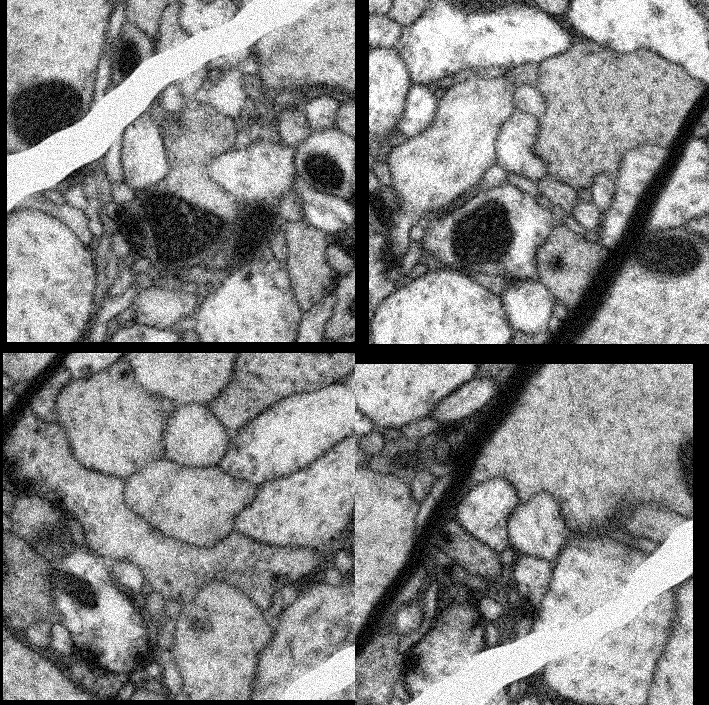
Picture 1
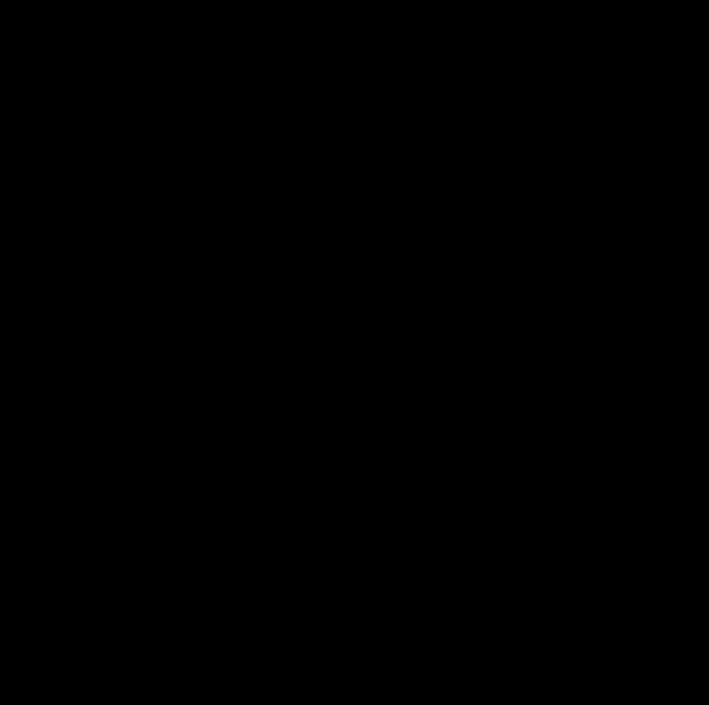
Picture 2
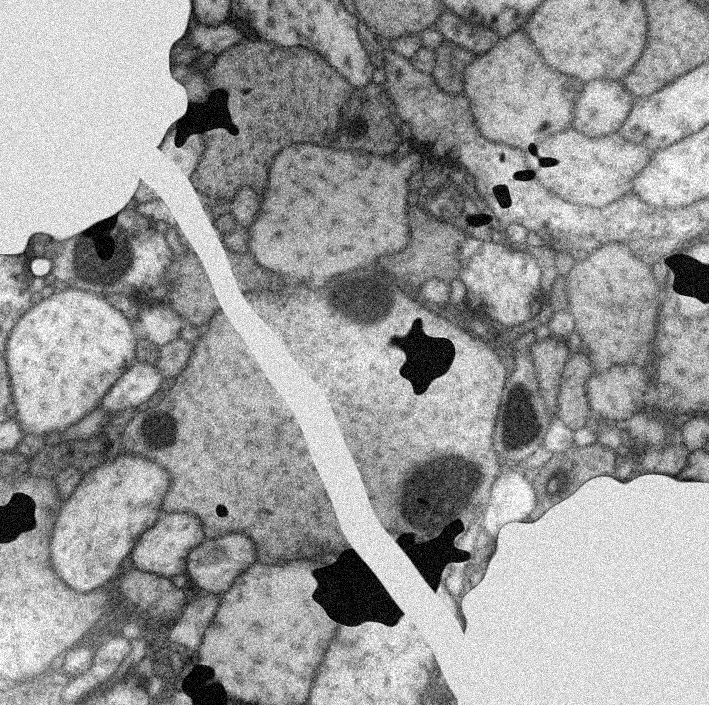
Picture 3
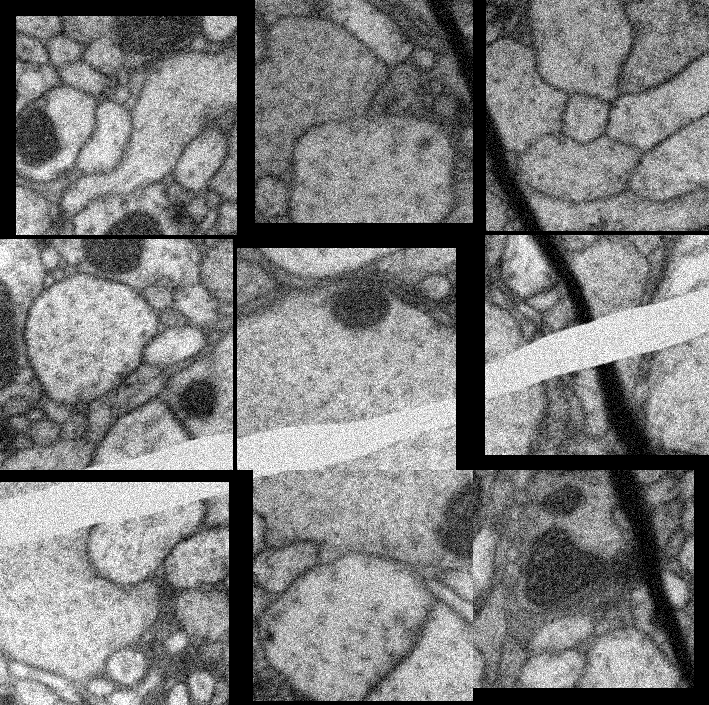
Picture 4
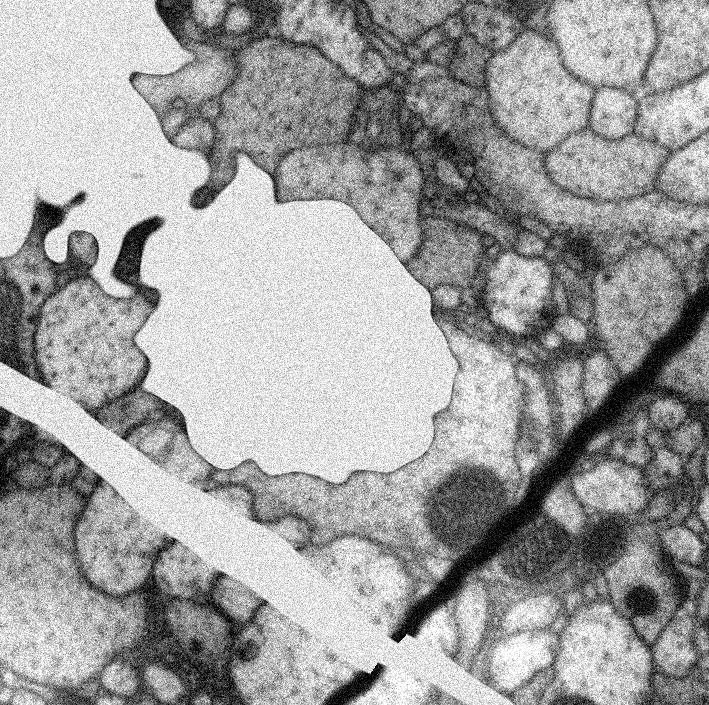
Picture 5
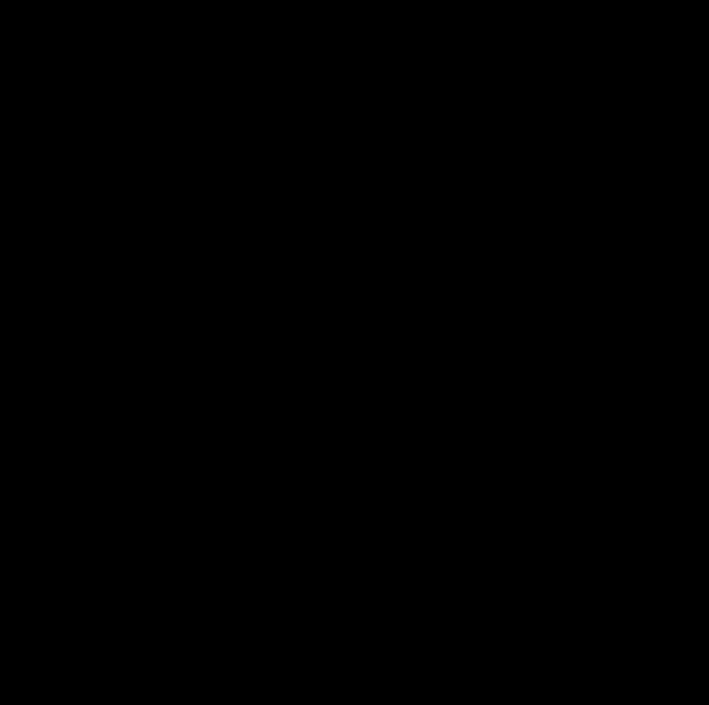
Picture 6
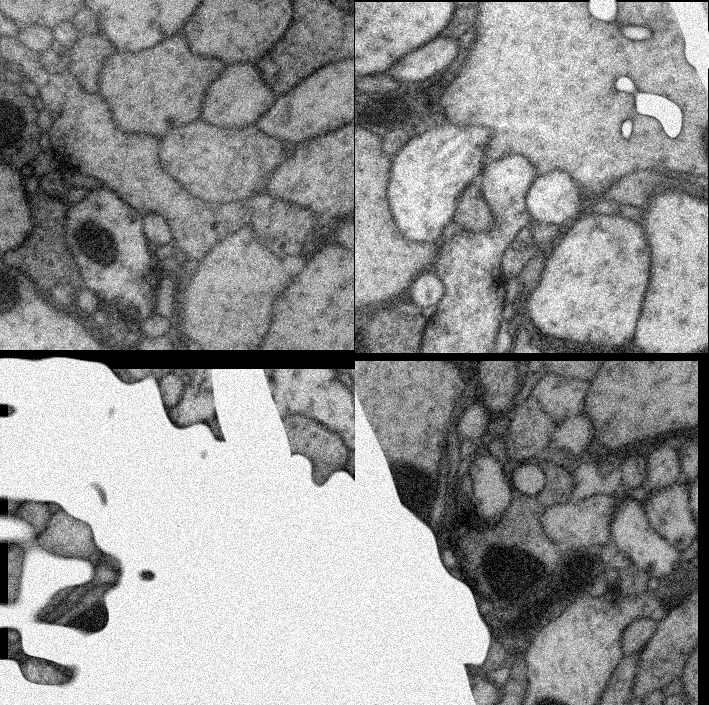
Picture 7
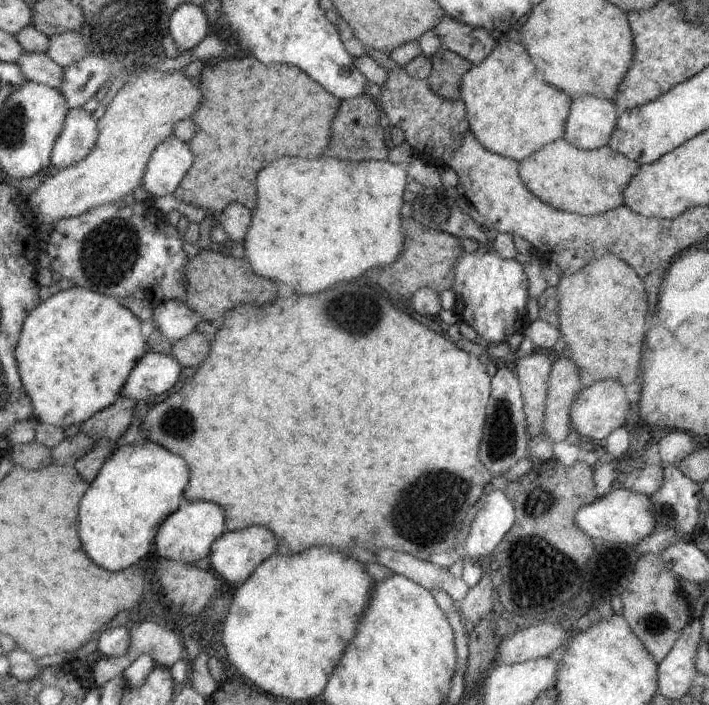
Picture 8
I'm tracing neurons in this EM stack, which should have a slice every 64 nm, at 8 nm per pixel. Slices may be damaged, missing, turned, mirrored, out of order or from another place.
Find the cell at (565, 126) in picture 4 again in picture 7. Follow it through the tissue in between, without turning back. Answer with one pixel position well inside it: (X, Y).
(238, 97)

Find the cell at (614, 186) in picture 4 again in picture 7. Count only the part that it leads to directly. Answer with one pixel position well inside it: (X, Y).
(223, 165)

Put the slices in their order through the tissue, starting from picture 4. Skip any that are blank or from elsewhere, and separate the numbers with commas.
4, 5, 8, 3, 1, 7

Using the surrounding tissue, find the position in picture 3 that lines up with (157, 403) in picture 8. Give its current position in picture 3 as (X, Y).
(147, 410)

